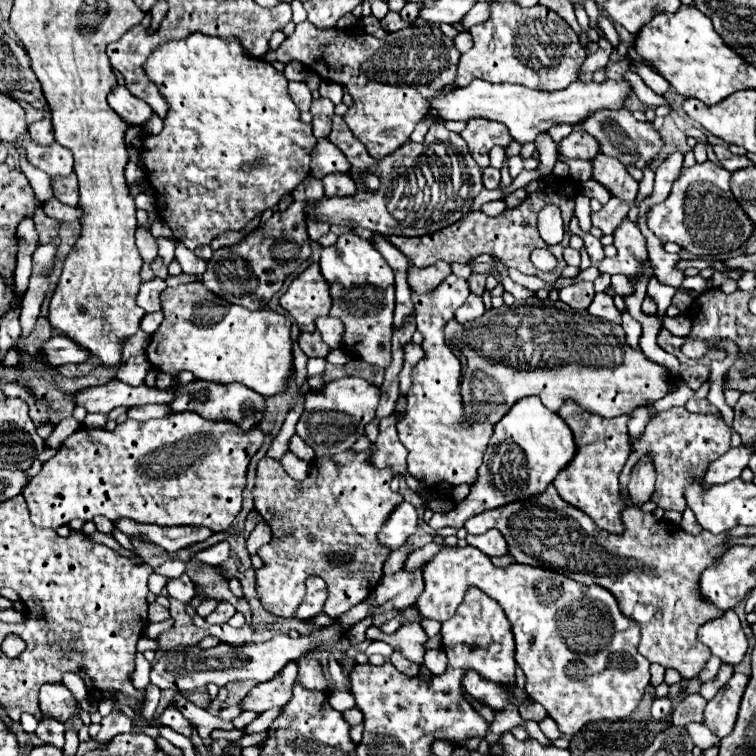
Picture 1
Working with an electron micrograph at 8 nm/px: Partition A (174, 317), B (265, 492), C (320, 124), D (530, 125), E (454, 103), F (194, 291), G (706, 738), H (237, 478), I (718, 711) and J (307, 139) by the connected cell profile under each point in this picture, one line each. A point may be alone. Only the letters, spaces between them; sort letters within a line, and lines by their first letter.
A F
B
C
D E
G
H
I
J

